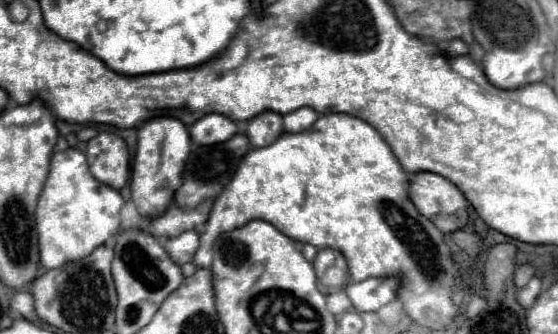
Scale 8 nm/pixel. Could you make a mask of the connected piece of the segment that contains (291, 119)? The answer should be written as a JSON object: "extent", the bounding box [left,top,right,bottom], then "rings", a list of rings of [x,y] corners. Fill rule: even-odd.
{"extent":[283,107,317,133],"rings":[[[301,107],[301,109],[285,115],[283,119],[285,119],[285,131],[289,131],[289,133],[299,133],[299,131],[309,129],[309,127],[315,123],[317,113],[315,113],[311,107]]]}

